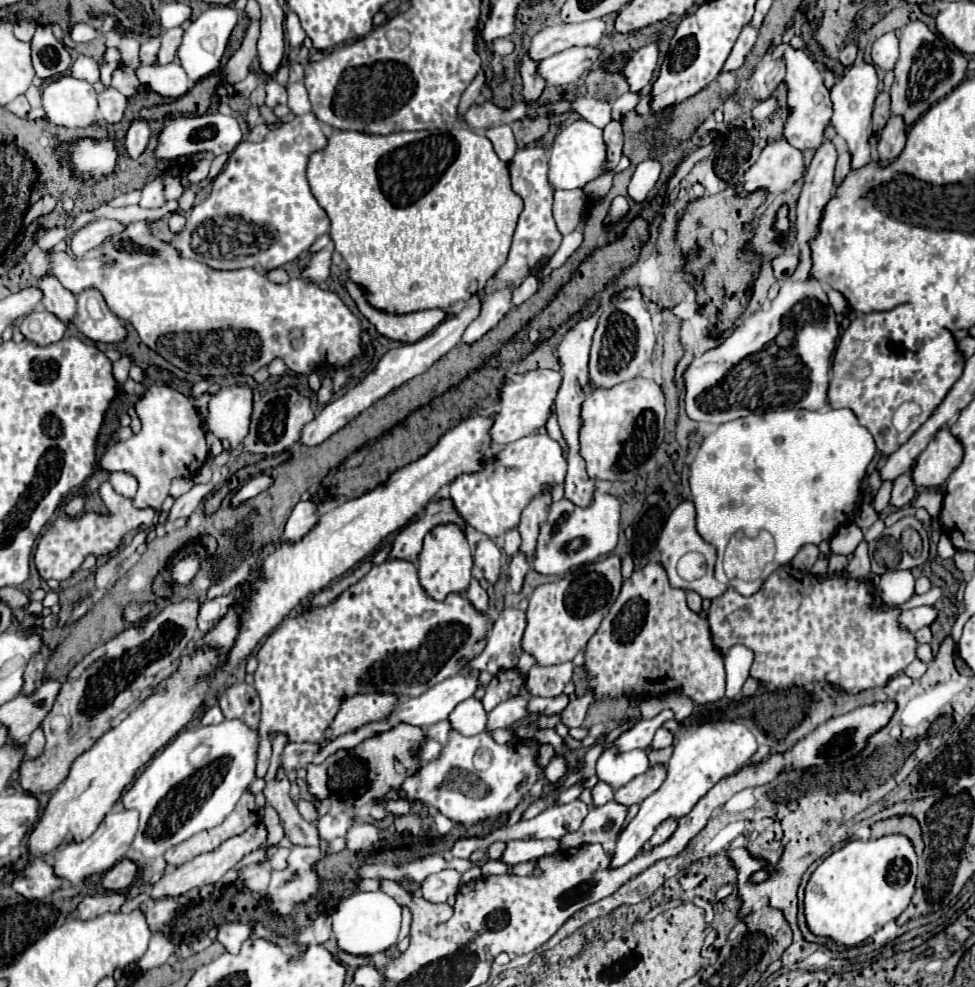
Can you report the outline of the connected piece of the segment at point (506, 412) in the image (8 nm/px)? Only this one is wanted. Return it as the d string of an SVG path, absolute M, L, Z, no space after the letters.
M536 369L522 375L518 381L506 381L500 391L500 411L492 415L494 425L490 429L492 445L508 445L516 439L522 439L530 433L540 431L552 415L552 405L562 383L562 373L552 369Z

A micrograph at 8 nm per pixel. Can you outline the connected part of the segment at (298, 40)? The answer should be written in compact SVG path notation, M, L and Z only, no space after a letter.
M288 13L288 15L286 15L286 43L288 43L288 47L290 47L290 49L302 47L304 37L306 37L306 33L304 33L304 29L302 29L302 25L300 25L298 15Z

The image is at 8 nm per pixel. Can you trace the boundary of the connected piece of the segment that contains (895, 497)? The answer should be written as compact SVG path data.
M916 461L912 463L912 467L902 473L900 477L896 477L894 481L894 489L892 489L892 499L890 503L896 507L904 507L908 503L912 503L912 499L916 497L916 489L914 489L914 481L912 481L912 469L914 469Z

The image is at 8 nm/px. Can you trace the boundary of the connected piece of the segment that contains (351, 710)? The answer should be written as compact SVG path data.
M356 695L342 703L340 713L330 725L330 737L354 731L368 721L378 721L390 715L396 705L396 695Z

